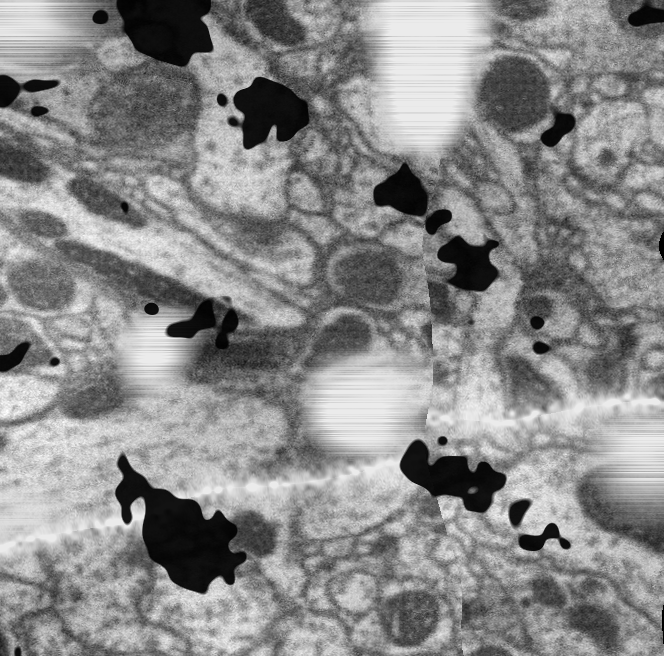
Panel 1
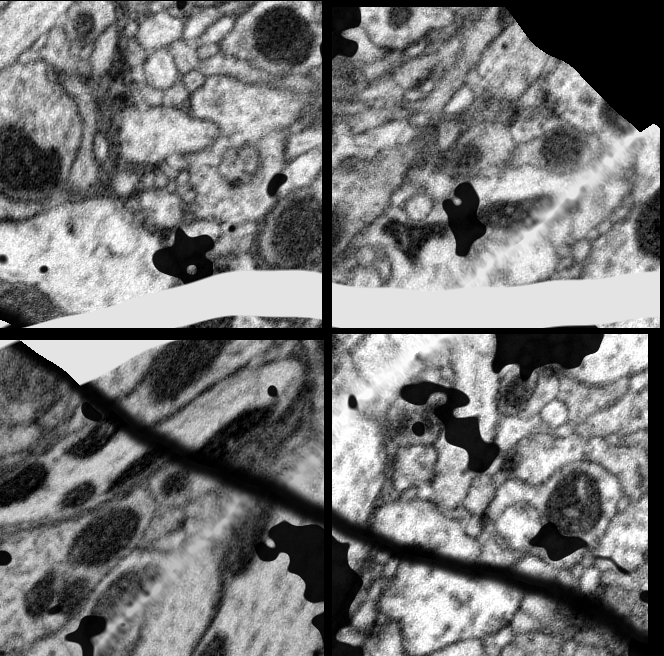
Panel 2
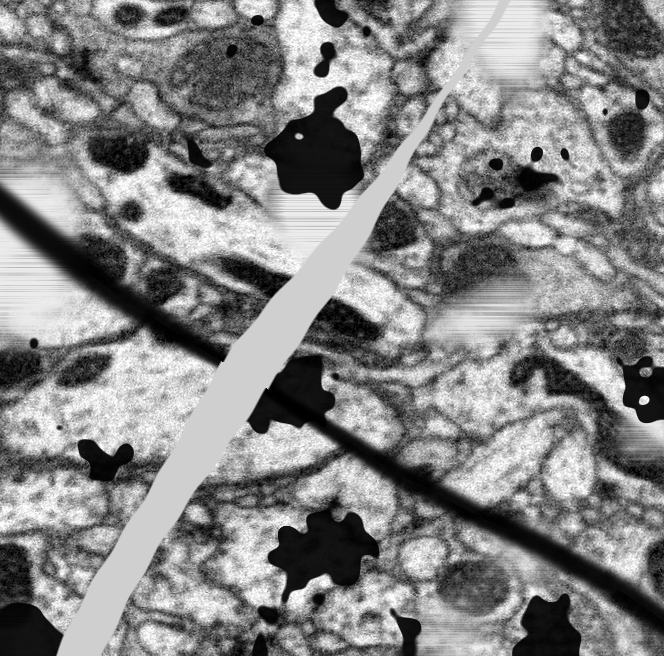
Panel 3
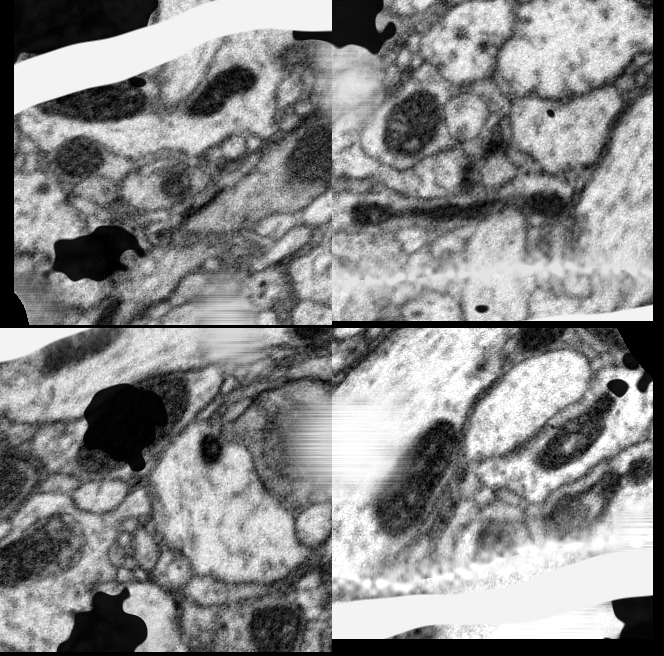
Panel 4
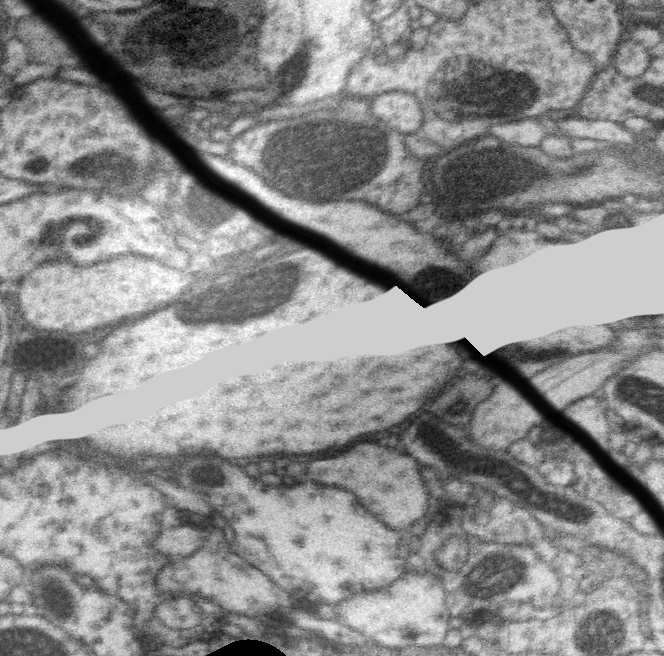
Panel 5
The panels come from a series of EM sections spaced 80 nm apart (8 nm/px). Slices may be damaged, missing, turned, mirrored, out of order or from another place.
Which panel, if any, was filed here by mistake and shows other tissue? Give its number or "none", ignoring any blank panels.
none

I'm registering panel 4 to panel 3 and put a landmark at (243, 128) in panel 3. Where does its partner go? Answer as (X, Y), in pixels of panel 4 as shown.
(242, 405)

